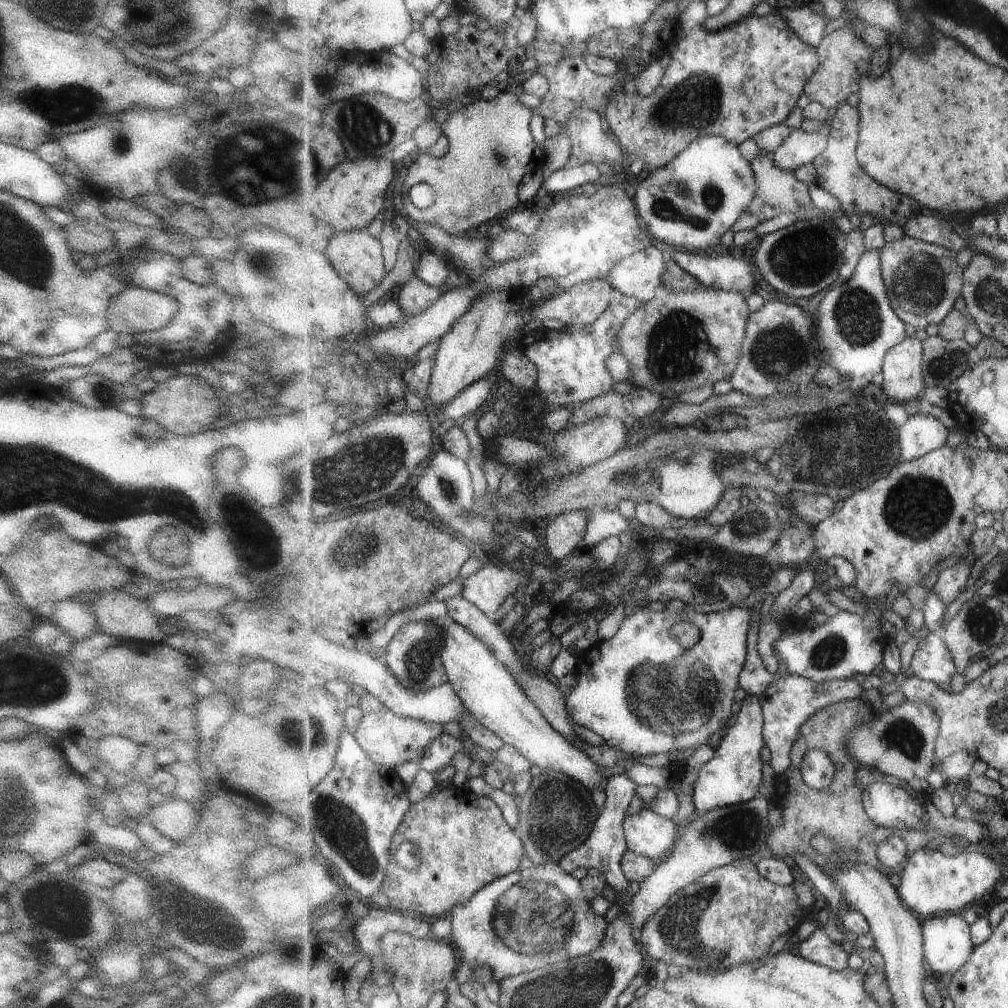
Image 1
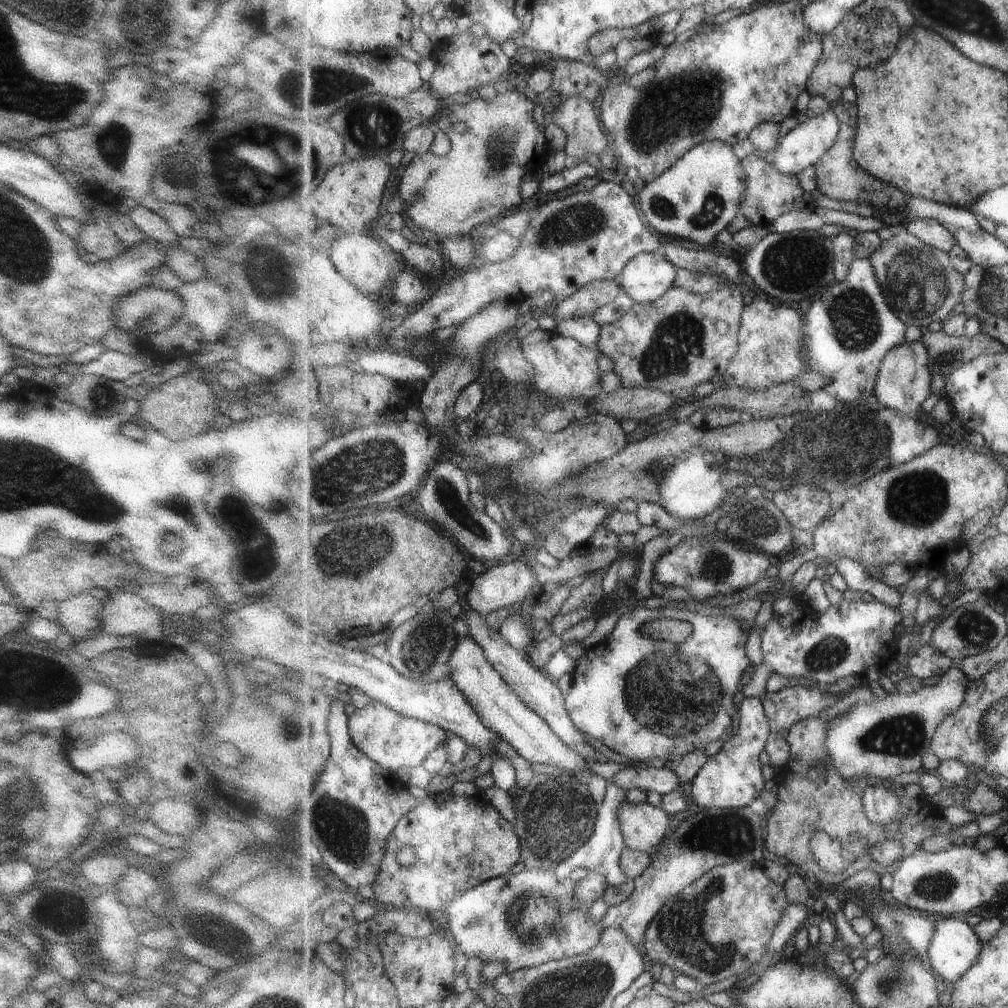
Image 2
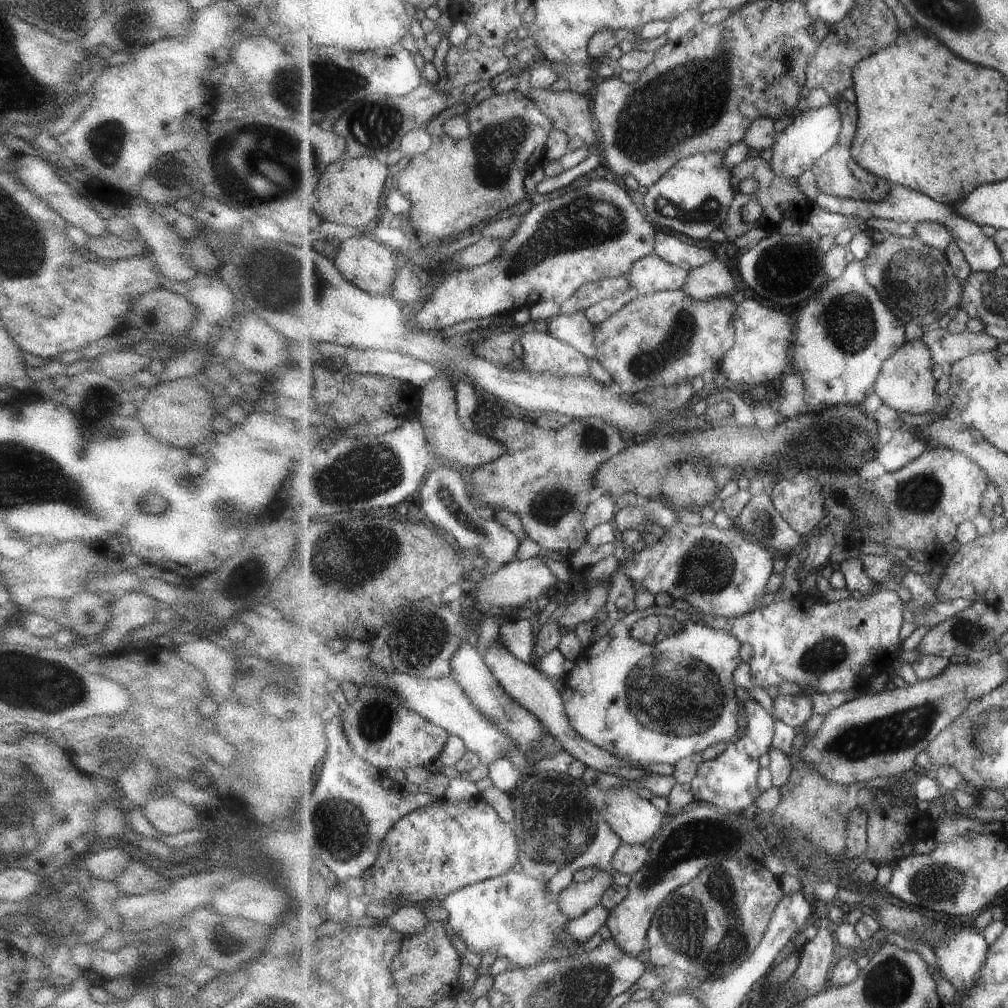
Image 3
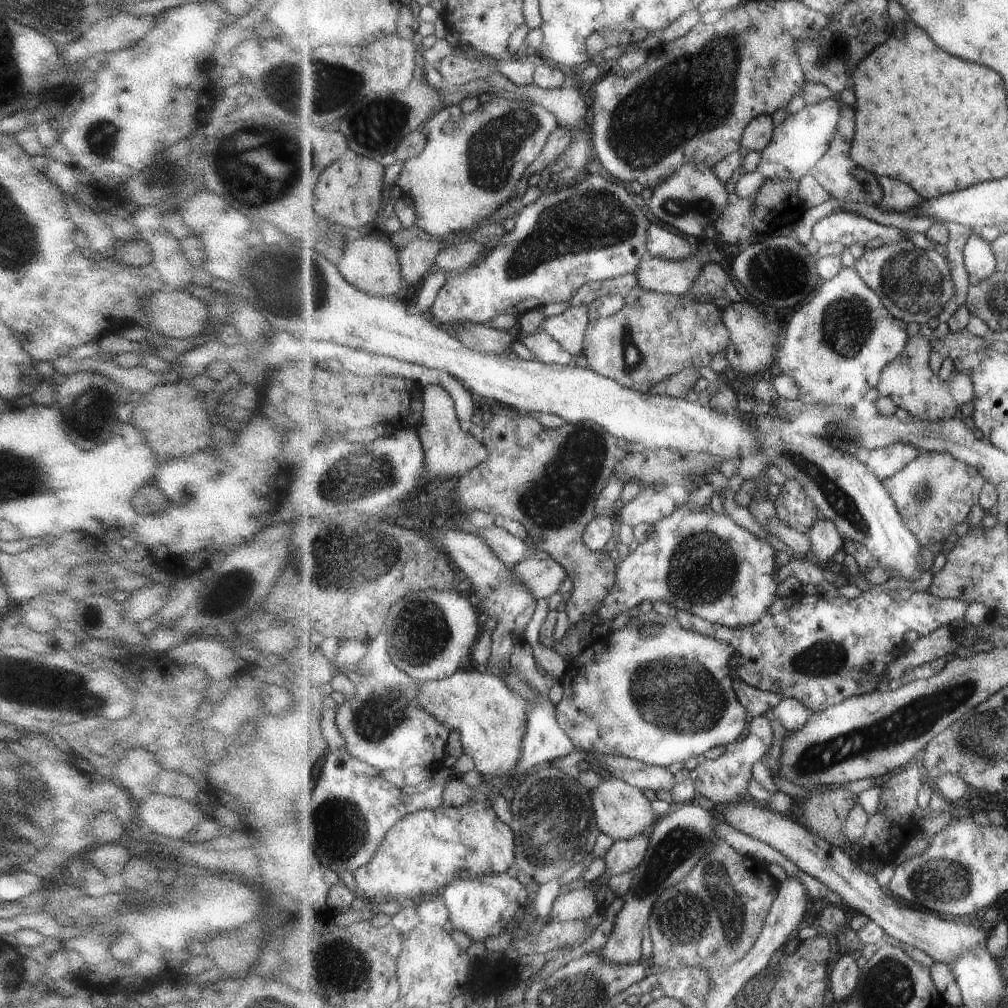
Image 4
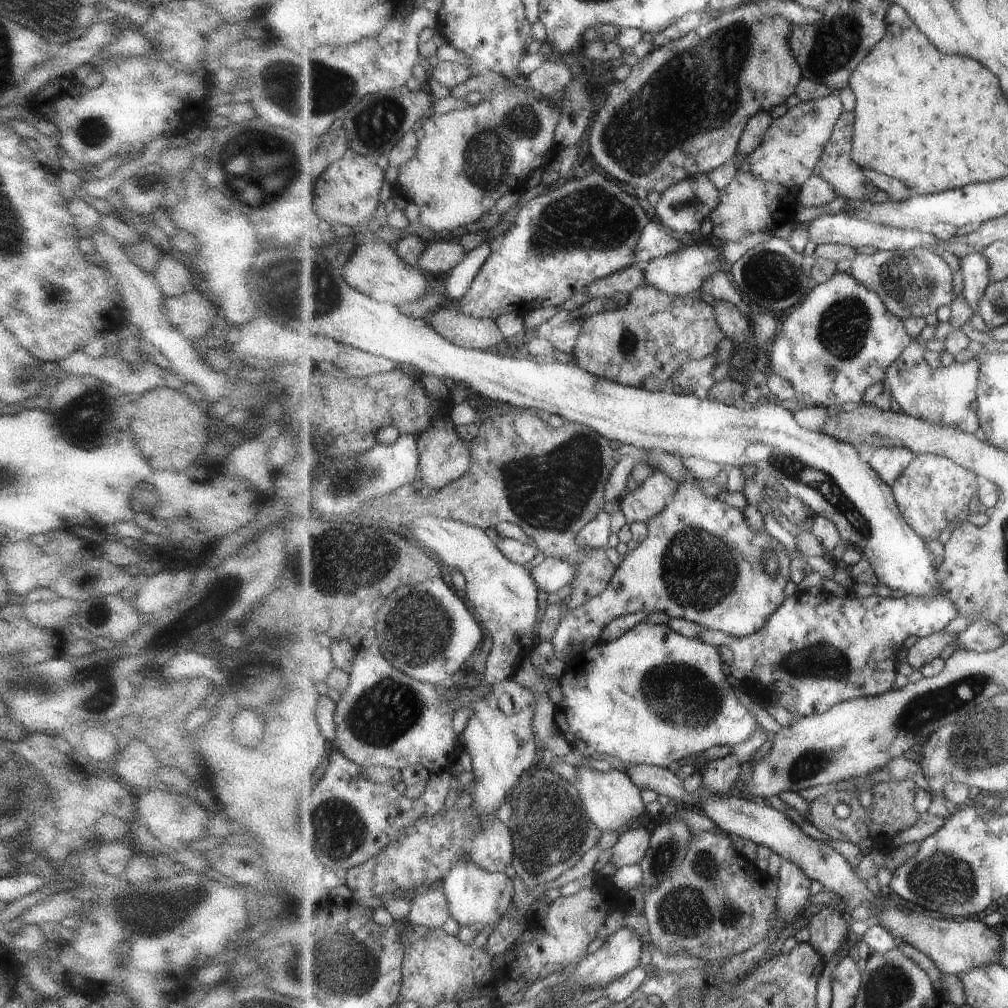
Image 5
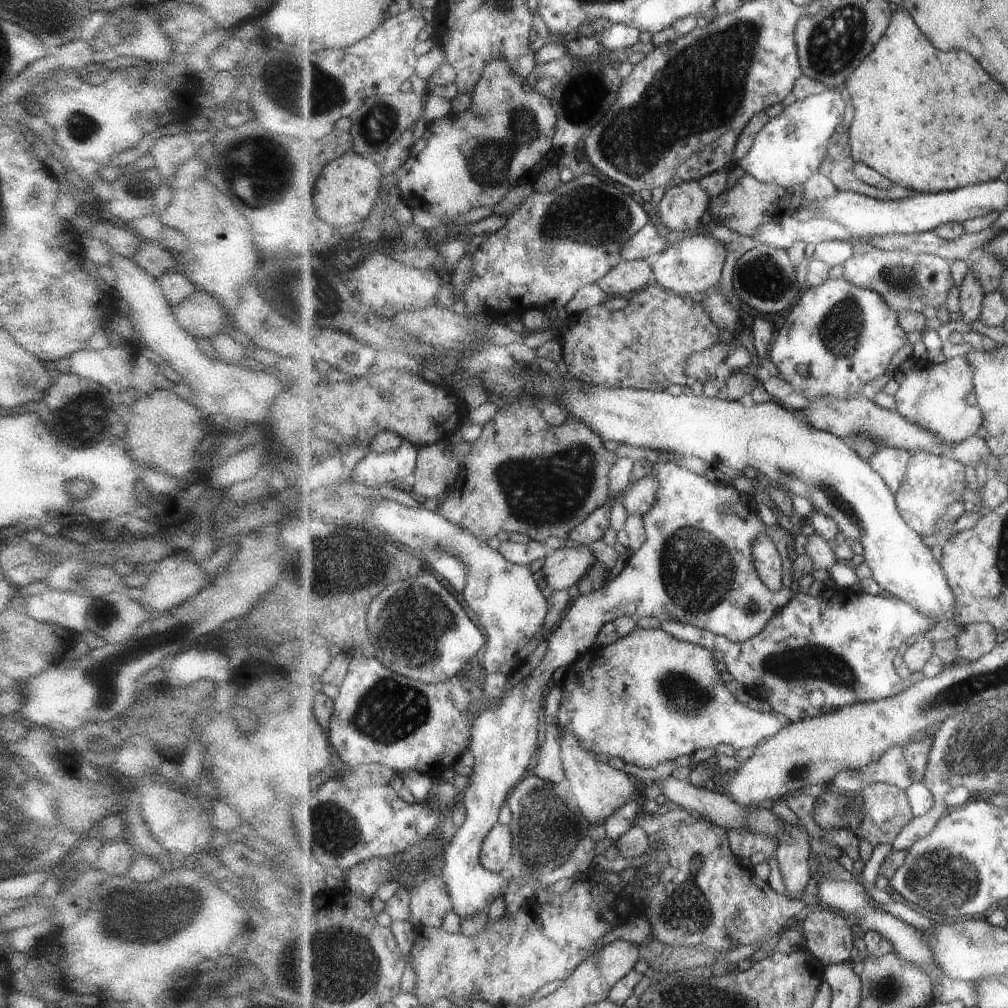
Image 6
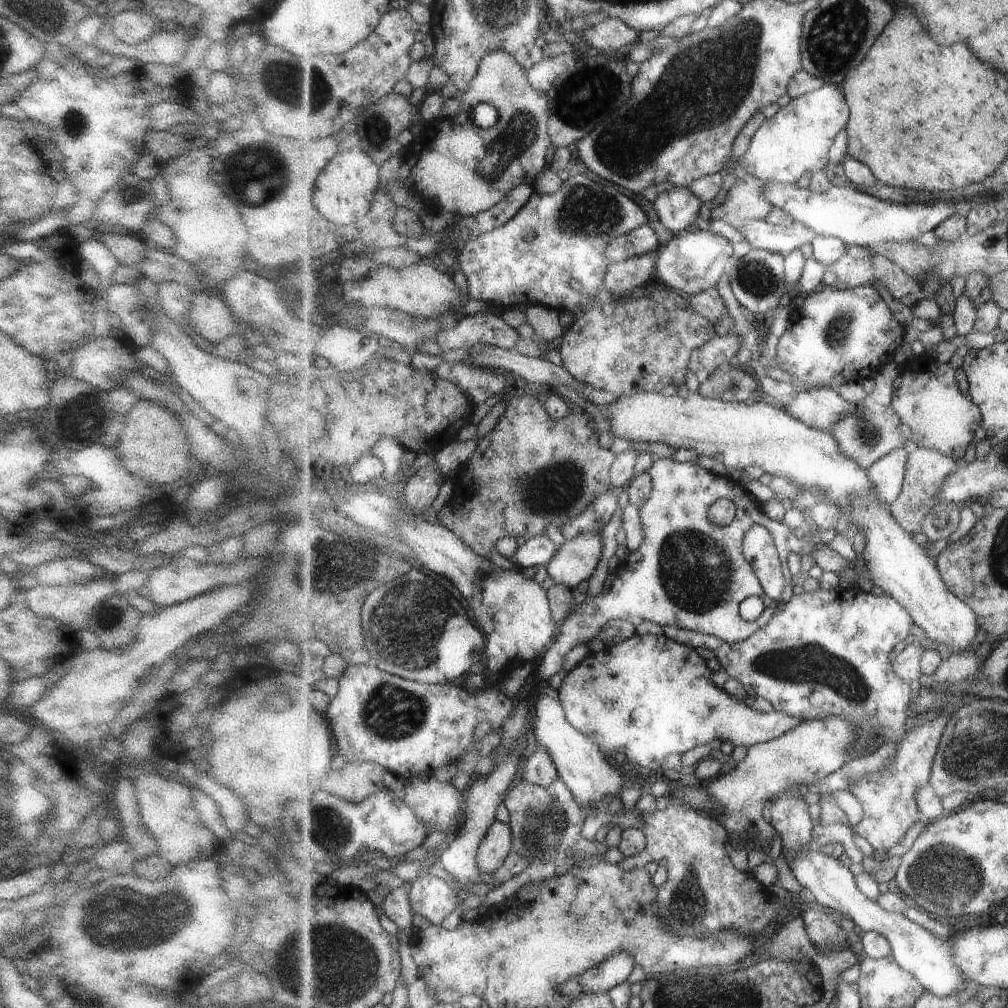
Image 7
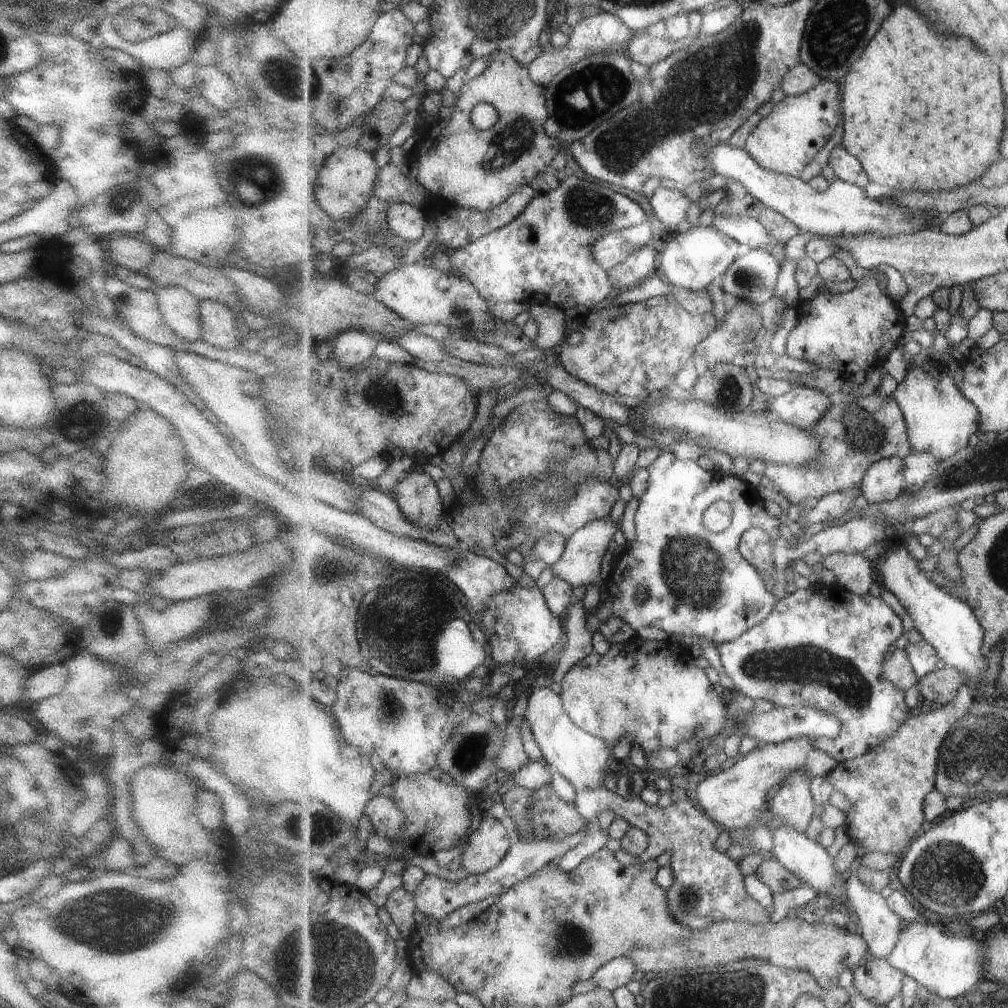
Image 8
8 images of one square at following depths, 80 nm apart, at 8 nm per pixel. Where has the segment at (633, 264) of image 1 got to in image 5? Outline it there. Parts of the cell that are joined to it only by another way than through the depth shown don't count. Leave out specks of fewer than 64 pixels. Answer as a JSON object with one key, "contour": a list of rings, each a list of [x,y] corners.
{"contour":[[[694,243],[691,246],[684,246],[679,252],[672,252],[664,257],[654,258],[649,262],[645,271],[645,282],[668,292],[672,295],[694,296],[699,294],[702,286],[712,279],[719,269],[724,268],[721,251],[715,248],[714,244]]]}

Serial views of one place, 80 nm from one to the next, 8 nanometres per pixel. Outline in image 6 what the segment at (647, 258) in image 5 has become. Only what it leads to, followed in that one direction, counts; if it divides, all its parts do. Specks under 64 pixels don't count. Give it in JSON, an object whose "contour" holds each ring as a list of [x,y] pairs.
{"contour":[[[652,223],[644,226],[631,240],[620,249],[622,260],[636,261],[659,256],[670,247],[669,242],[657,232]]]}

